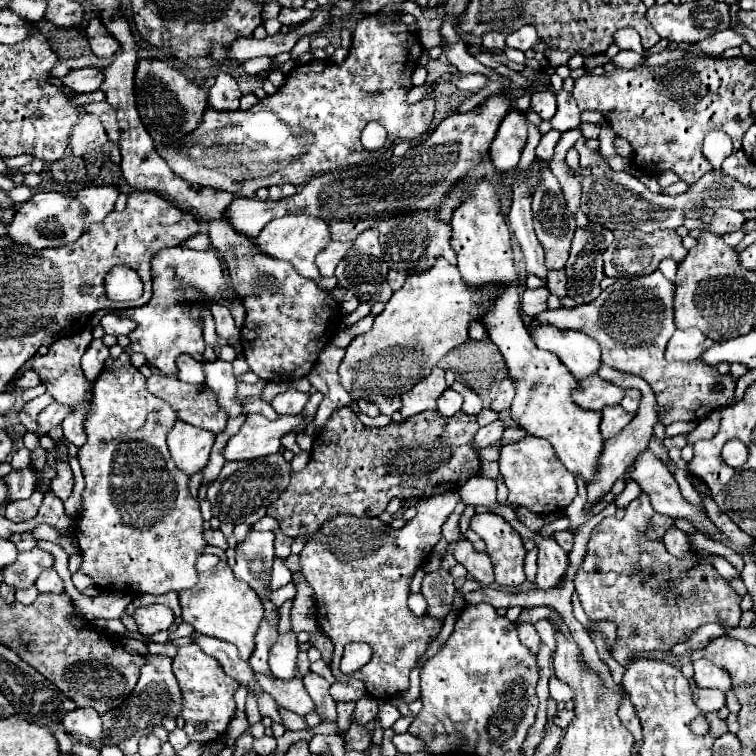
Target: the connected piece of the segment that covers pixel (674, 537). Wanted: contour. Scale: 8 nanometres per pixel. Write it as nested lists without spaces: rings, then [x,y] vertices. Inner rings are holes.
[[[672,527],[672,529],[666,531],[666,535],[664,535],[664,545],[668,547],[668,551],[670,551],[672,555],[682,555],[684,551],[690,549],[686,535],[680,533],[676,527]]]

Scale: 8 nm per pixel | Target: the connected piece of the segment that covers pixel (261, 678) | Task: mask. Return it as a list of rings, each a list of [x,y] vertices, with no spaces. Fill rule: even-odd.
[[[306,651],[298,653],[298,675],[292,679],[292,683],[280,683],[276,677],[268,677],[268,675],[256,675],[260,687],[270,693],[278,705],[298,713],[298,715],[308,715],[308,713],[316,713],[316,705],[310,699],[310,695],[304,689],[303,677],[308,673],[310,661]]]

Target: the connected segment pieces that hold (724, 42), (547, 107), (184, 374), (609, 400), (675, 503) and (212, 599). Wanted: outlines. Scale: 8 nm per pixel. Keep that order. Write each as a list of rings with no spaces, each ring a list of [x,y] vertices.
[[[726,29],[726,31],[716,33],[714,37],[708,37],[708,39],[696,43],[696,45],[686,53],[686,57],[720,55],[722,51],[726,51],[726,49],[730,49],[730,47],[740,47],[744,41],[746,41],[744,35],[740,35],[740,33],[732,31],[732,29]]]
[[[544,89],[544,91],[532,93],[530,107],[540,115],[540,119],[550,121],[554,117],[554,113],[556,113],[556,97],[554,97],[554,91]]]
[[[180,355],[180,359],[176,363],[178,363],[178,369],[180,369],[180,373],[178,373],[180,381],[204,383],[204,363],[202,361],[192,359],[190,355]]]
[[[592,375],[592,379],[584,379],[584,383],[580,385],[582,389],[572,391],[572,397],[578,407],[584,407],[588,411],[602,411],[604,407],[614,407],[624,397],[622,387],[616,387],[610,381],[600,379],[598,375]]]
[[[644,451],[644,455],[640,455],[640,459],[634,461],[634,465],[632,465],[632,469],[630,469],[630,477],[632,477],[632,479],[642,487],[642,491],[650,497],[652,507],[654,507],[656,513],[664,513],[664,515],[668,515],[668,517],[672,517],[672,519],[684,517],[684,519],[692,521],[692,525],[694,525],[700,533],[704,533],[706,537],[710,537],[710,539],[714,539],[714,541],[718,541],[718,543],[726,543],[724,537],[722,537],[722,531],[716,529],[716,525],[708,519],[708,515],[706,515],[700,507],[688,503],[688,501],[682,497],[676,479],[672,477],[672,473],[662,465],[662,461],[660,461],[656,455],[652,455],[650,451]]]
[[[220,561],[212,571],[198,573],[198,583],[190,589],[180,591],[178,599],[182,605],[182,621],[190,623],[196,633],[234,643],[242,659],[248,659],[252,655],[254,635],[264,613],[262,601],[250,587],[246,587],[246,583],[234,579],[232,569],[226,561]]]

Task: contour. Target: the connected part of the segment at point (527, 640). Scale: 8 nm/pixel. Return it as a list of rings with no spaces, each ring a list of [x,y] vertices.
[[[516,623],[516,629],[518,629],[518,635],[520,635],[520,641],[534,653],[538,653],[538,645],[540,645],[540,637],[534,629],[532,623]]]

